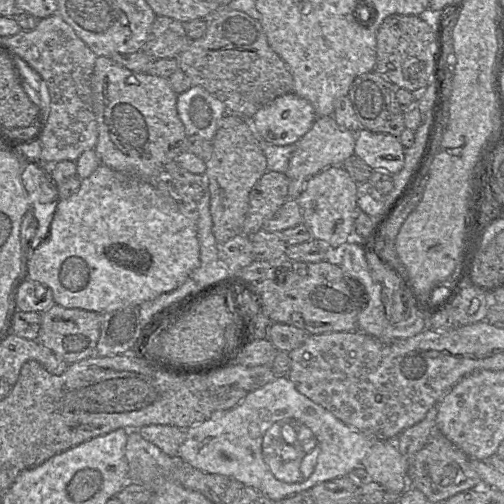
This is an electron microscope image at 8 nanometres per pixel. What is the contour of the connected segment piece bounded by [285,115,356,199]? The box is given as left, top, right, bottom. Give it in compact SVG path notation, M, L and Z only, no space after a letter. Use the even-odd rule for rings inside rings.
M333 115L317 117L308 132L295 145L285 175L288 178L288 197L297 199L308 178L333 166L341 165L347 158L354 155L356 133L339 125Z

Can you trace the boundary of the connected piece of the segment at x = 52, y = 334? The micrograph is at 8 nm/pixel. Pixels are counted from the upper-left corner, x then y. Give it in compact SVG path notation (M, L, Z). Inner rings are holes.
M53 304L41 313L41 326L37 340L51 349L58 358L67 364L73 364L91 357L100 337L101 313L79 308L65 308Z

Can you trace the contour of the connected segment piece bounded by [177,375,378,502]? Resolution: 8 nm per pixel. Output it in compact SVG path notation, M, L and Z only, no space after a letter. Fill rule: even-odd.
M277 375L264 386L249 391L237 406L216 412L212 417L185 430L186 438L177 456L196 469L240 481L280 502L313 486L347 476L361 464L366 452L377 439L348 426L323 406L300 393L286 375Z

